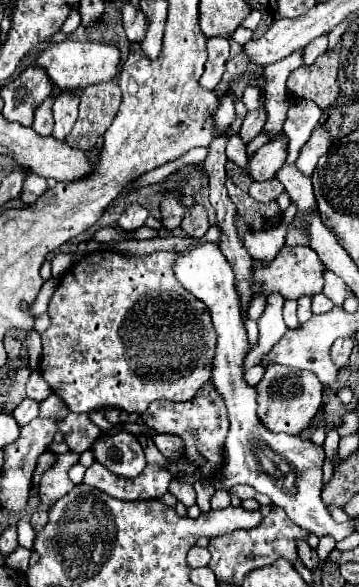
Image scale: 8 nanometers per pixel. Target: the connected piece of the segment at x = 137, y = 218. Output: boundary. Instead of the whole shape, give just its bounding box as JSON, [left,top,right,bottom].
[119,203,149,231]

